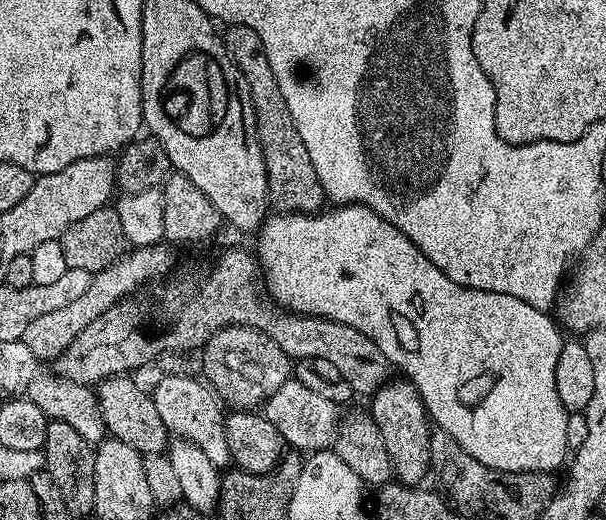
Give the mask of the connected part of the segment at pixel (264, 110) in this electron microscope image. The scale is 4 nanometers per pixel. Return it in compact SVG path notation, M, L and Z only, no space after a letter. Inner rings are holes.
M229 24L224 27L223 41L241 78L247 80L247 92L251 92L257 139L267 170L270 207L283 214L311 214L320 211L327 199L319 184L319 176L315 176L315 164L311 164L311 156L307 156L303 136L299 136L299 128L295 128L295 120L291 120L287 100L283 100L283 92L279 92L275 72L271 72L271 60L267 60L267 52L263 52L263 40L255 36L250 26Z

